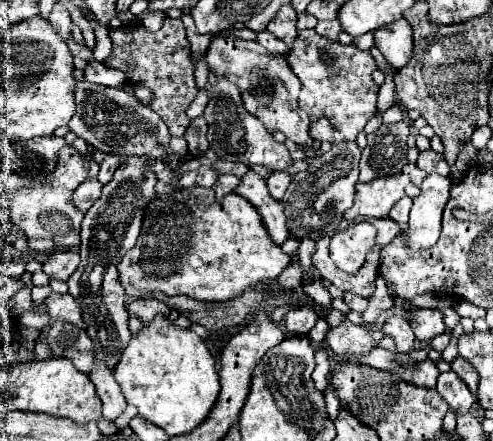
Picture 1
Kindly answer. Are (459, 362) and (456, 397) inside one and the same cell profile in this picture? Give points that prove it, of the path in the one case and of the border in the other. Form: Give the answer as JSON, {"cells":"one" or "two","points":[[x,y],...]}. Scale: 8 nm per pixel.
{"cells":"two","points":[[452,370],[456,372],[456,374],[458,374],[458,376],[468,385],[468,388],[471,390],[471,393],[475,395]]}

